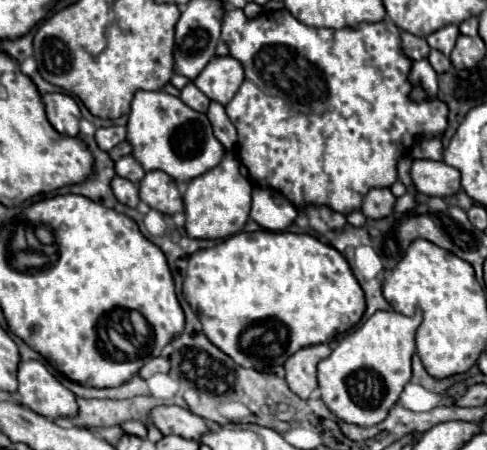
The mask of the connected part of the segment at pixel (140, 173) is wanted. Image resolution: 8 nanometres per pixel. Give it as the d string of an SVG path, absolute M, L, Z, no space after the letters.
M124 156L124 158L116 160L114 162L114 170L116 170L118 176L122 176L122 178L134 182L134 184L138 184L146 174L144 168L134 160L134 156Z

